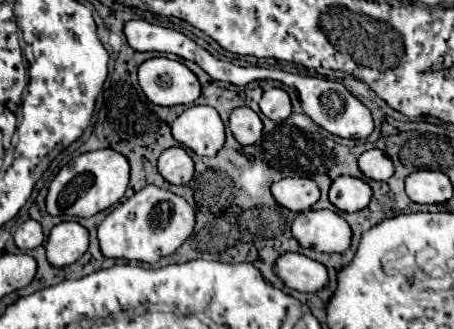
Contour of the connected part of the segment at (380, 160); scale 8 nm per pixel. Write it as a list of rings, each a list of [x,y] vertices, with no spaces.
[[[371,149],[371,151],[365,151],[359,157],[359,169],[369,179],[385,181],[385,179],[389,179],[393,175],[393,161],[383,151]]]

